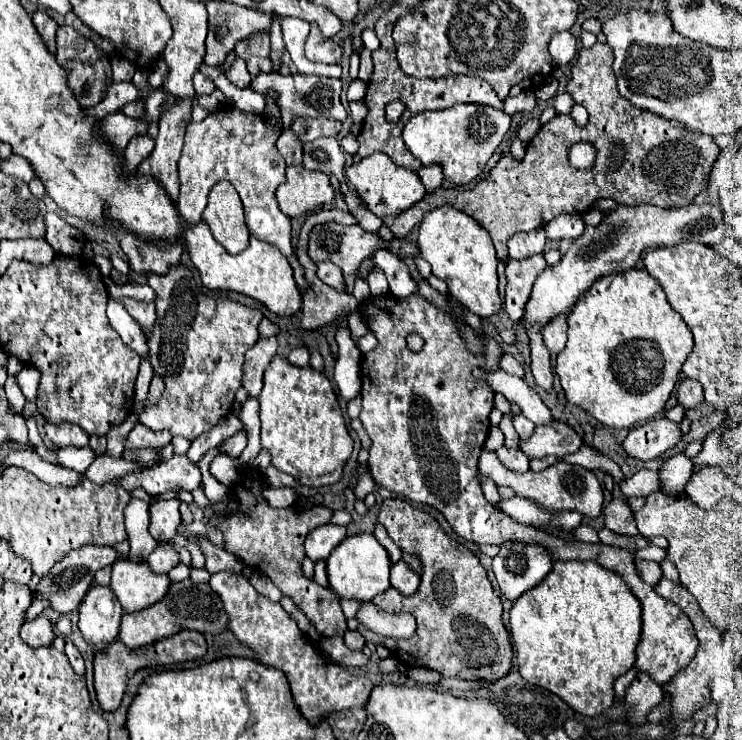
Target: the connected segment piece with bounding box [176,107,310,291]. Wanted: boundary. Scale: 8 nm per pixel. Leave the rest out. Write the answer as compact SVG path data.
M228 107L216 113L210 113L200 123L190 123L190 129L186 129L184 149L178 161L178 181L180 181L180 195L178 195L178 209L182 217L189 224L200 223L202 211L206 207L208 191L222 179L230 181L244 205L246 213L246 225L250 235L254 235L260 241L276 245L288 259L288 263L294 269L294 279L300 287L300 291L306 291L310 285L304 277L304 267L300 265L294 249L292 249L292 229L290 219L280 211L278 201L274 197L274 191L278 185L284 183L286 175L286 163L280 157L278 149L274 147L278 139L278 131L270 131L266 127L264 117L242 113L236 107Z

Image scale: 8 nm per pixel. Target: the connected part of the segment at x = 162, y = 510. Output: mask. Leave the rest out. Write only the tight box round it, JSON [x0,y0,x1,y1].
[150,499,180,541]

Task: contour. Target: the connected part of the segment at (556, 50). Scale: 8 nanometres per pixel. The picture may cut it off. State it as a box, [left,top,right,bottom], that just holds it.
[548,31,576,65]

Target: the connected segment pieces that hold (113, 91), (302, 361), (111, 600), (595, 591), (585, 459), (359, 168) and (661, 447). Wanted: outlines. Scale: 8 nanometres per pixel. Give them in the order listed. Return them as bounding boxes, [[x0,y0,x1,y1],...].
[[86,83,140,119],[286,347,310,367],[78,585,122,645],[510,561,640,715],[564,443,626,483],[346,153,426,217],[622,417,680,461]]

